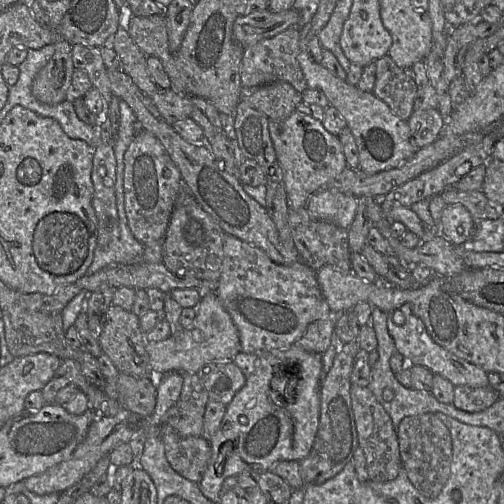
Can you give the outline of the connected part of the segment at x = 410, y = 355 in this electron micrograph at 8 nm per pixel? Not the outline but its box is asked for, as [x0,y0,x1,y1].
[387,304,490,387]

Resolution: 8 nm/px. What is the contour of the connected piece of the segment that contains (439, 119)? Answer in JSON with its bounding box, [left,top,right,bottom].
[407,110,446,149]

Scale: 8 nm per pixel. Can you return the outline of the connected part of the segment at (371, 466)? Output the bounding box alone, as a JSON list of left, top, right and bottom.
[350,385,401,482]

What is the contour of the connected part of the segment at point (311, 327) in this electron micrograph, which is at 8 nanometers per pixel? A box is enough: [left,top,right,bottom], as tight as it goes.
[294,312,340,354]

